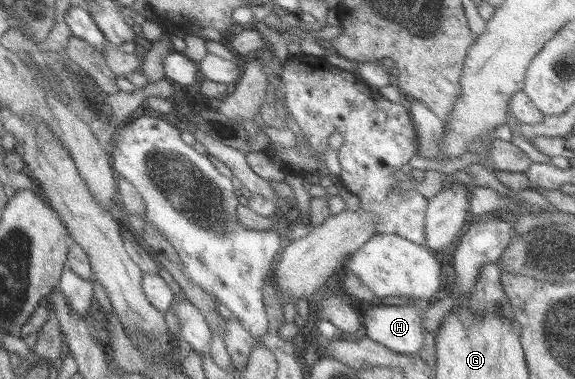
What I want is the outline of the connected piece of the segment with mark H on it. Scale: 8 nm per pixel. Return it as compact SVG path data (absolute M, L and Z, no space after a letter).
M373 307L363 319L361 334L393 353L417 355L424 334L421 320L413 307Z

